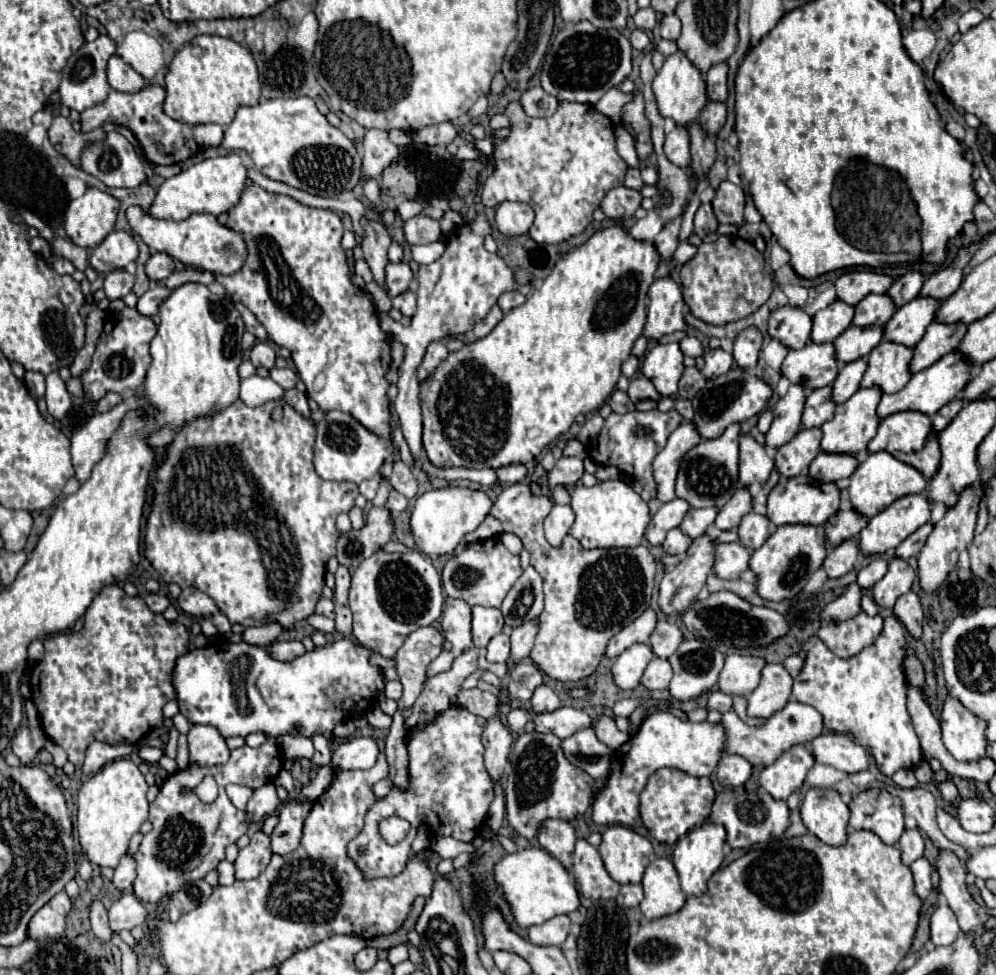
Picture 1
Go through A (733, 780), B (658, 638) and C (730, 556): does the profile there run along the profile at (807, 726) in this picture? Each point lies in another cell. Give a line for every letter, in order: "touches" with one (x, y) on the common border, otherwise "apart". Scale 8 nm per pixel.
A: touches (742, 758)
B: apart
C: apart

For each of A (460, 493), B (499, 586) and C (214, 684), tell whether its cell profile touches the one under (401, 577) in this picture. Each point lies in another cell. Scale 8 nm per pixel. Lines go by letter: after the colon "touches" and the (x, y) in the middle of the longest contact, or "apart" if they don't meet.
A: touches (422, 552)
B: touches (441, 583)
C: touches (362, 644)

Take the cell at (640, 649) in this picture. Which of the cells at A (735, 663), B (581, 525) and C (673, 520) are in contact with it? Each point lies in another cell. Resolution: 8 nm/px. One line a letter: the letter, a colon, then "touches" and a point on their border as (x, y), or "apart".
A: apart
B: apart
C: apart

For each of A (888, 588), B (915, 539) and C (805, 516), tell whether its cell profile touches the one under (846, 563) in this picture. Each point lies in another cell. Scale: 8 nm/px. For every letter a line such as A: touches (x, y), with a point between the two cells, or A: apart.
A: apart
B: apart
C: apart

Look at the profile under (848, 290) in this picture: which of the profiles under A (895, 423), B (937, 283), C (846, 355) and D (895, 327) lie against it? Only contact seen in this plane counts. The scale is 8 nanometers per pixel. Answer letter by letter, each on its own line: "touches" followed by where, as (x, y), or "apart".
A: apart
B: apart
C: apart
D: apart

